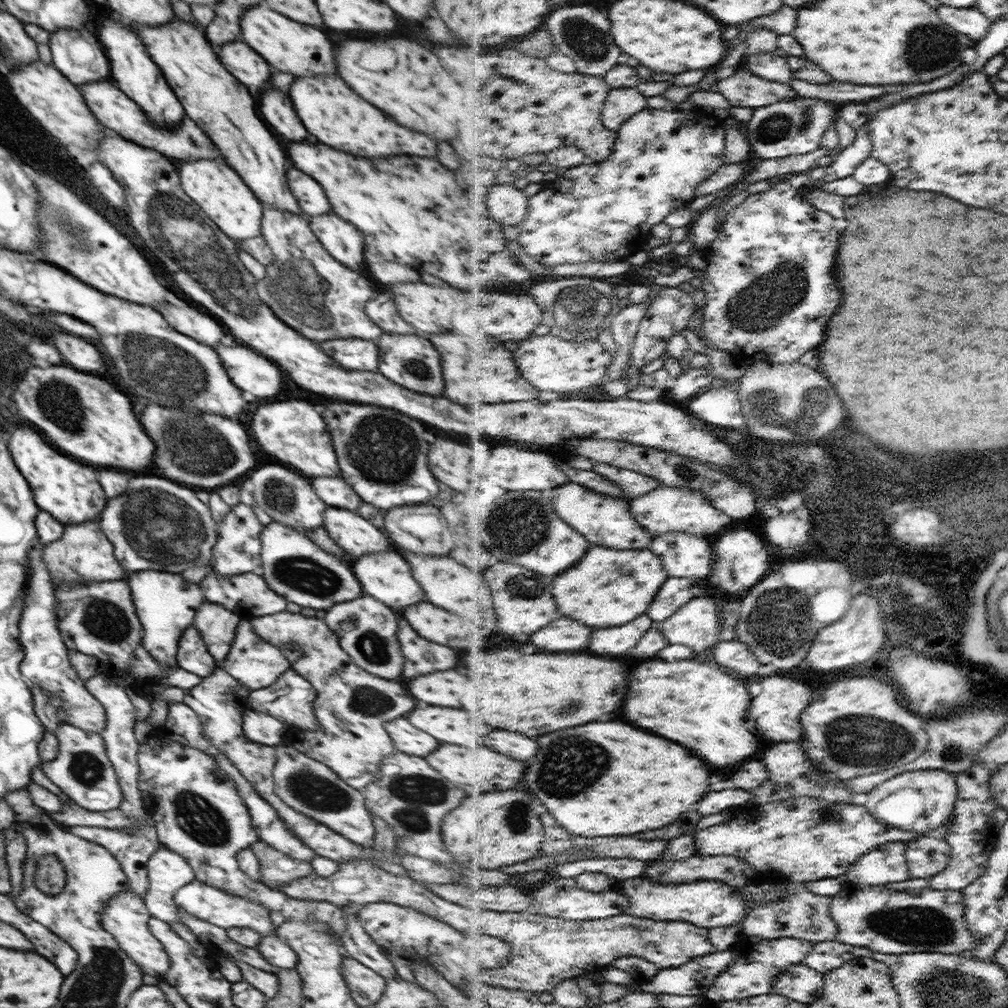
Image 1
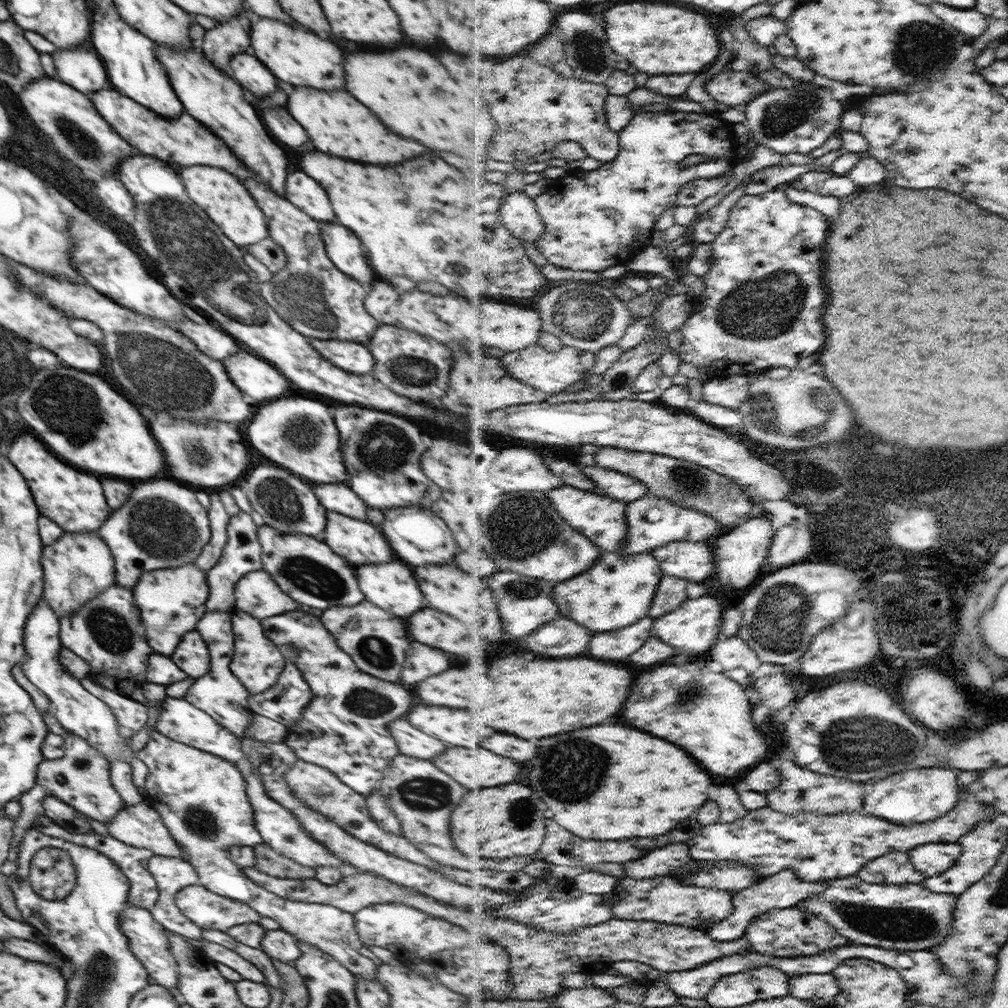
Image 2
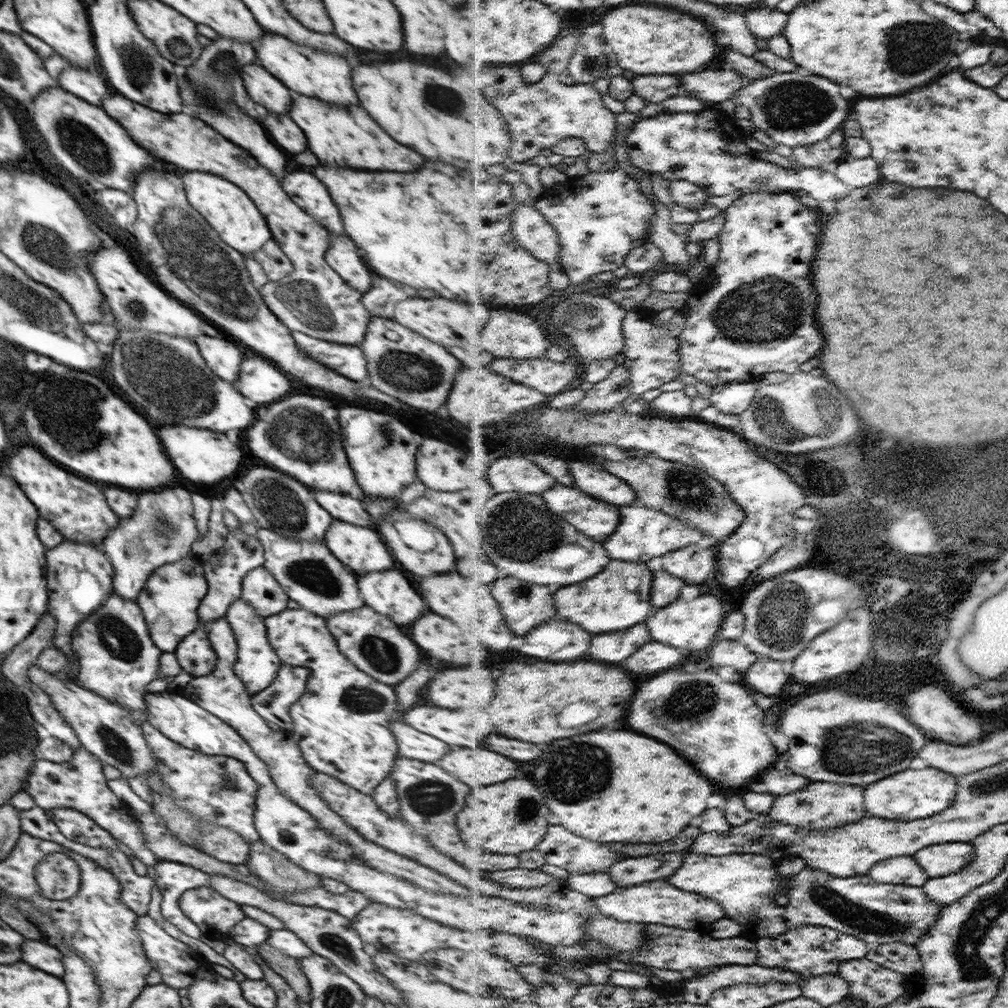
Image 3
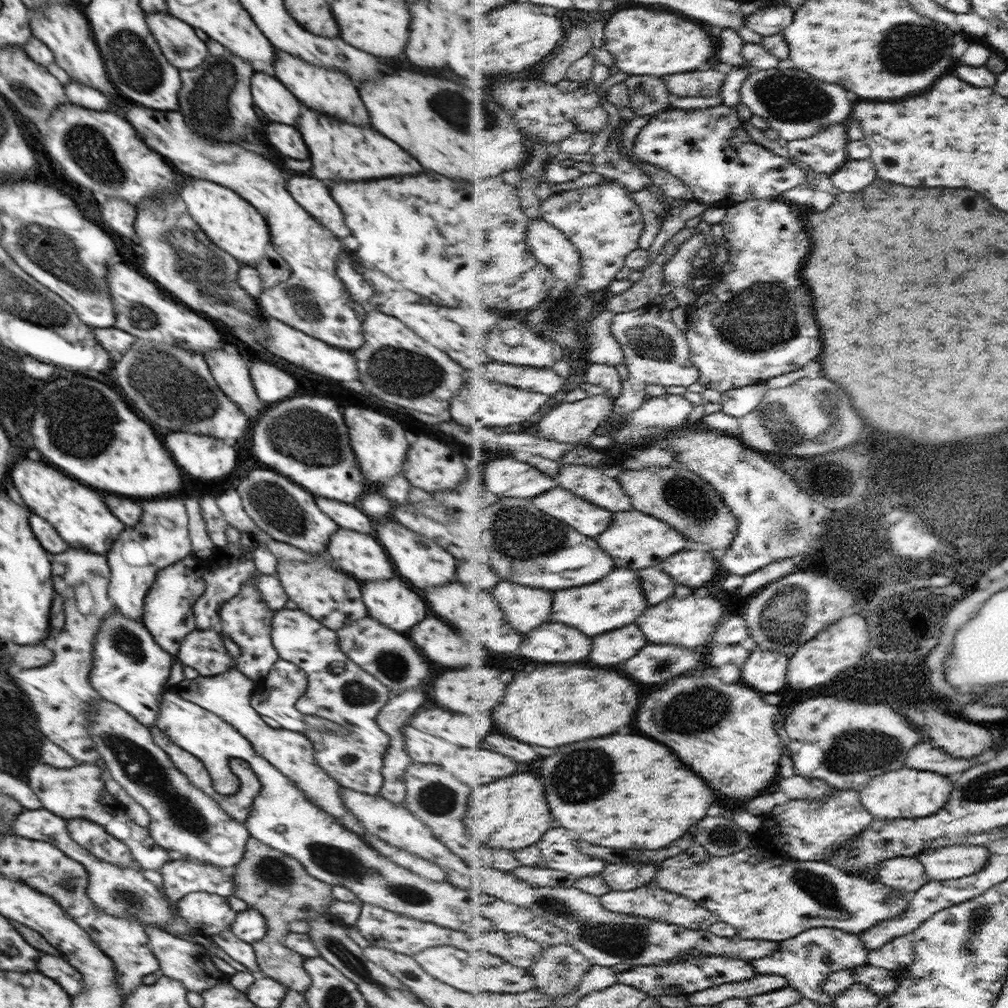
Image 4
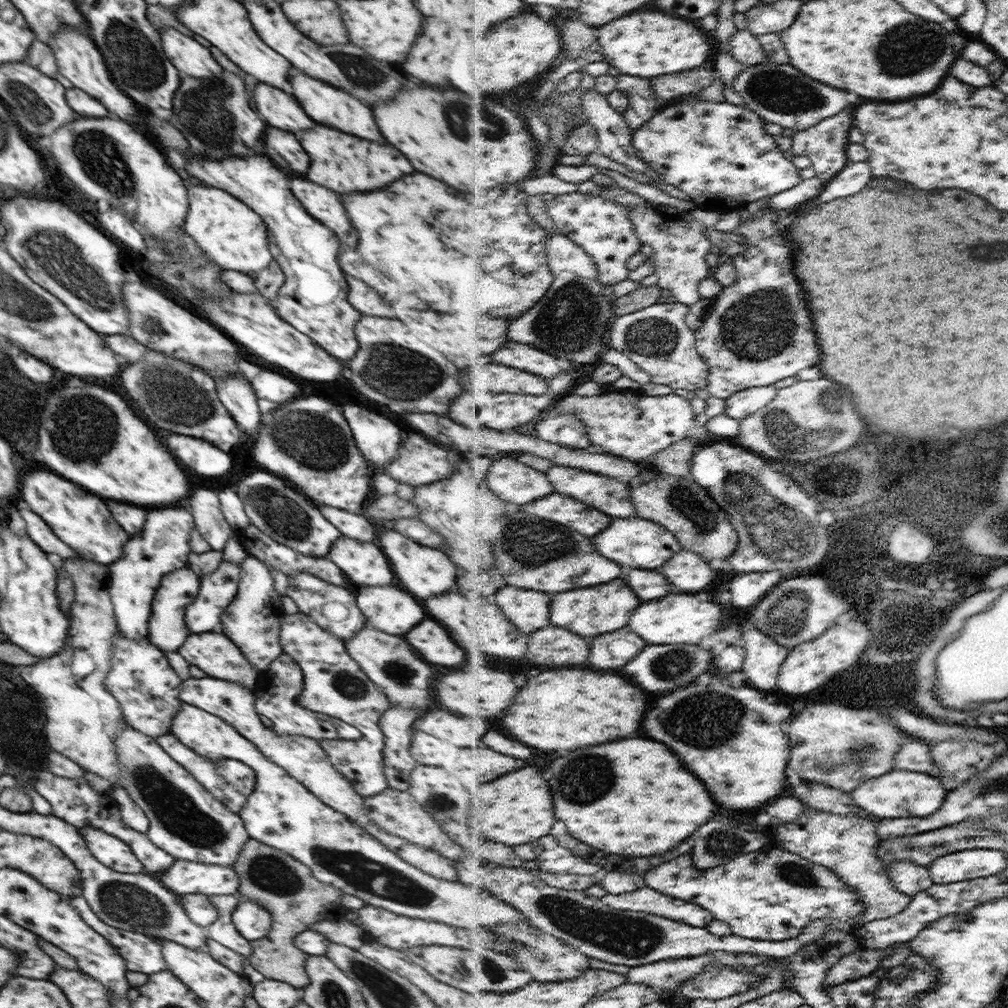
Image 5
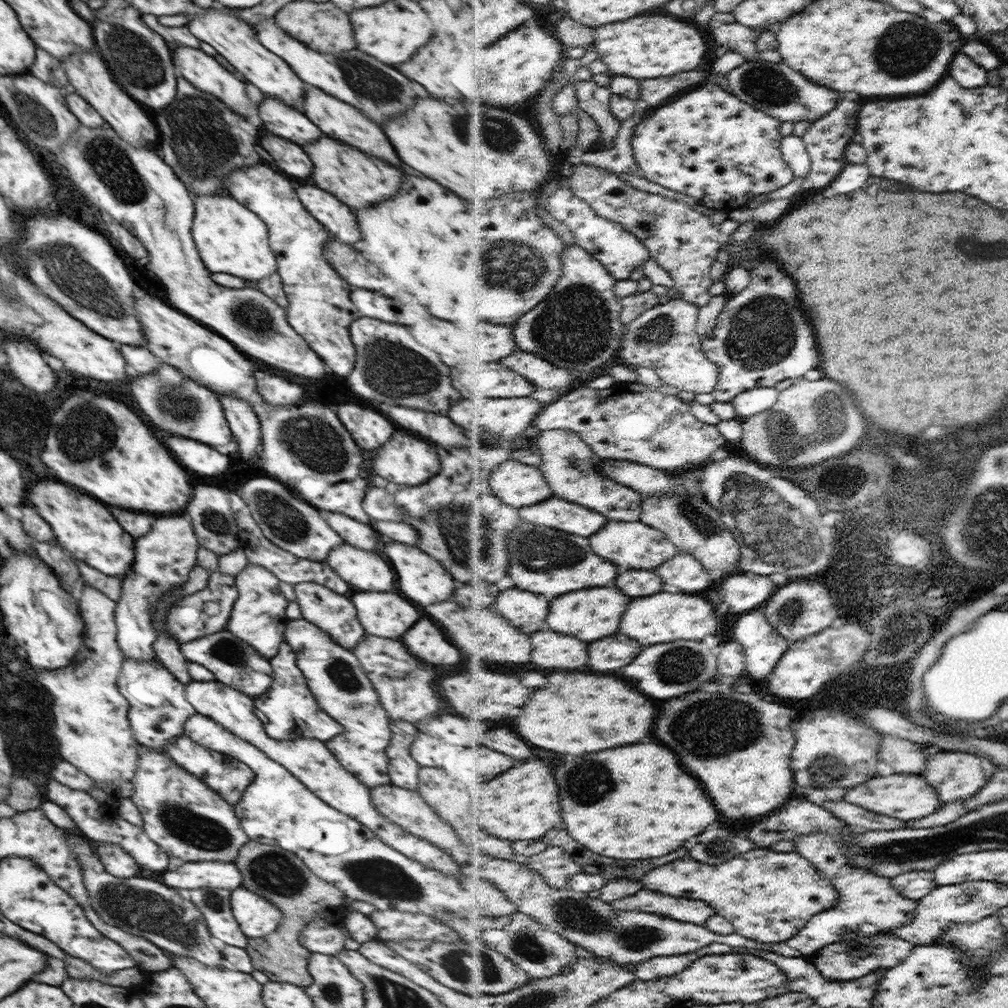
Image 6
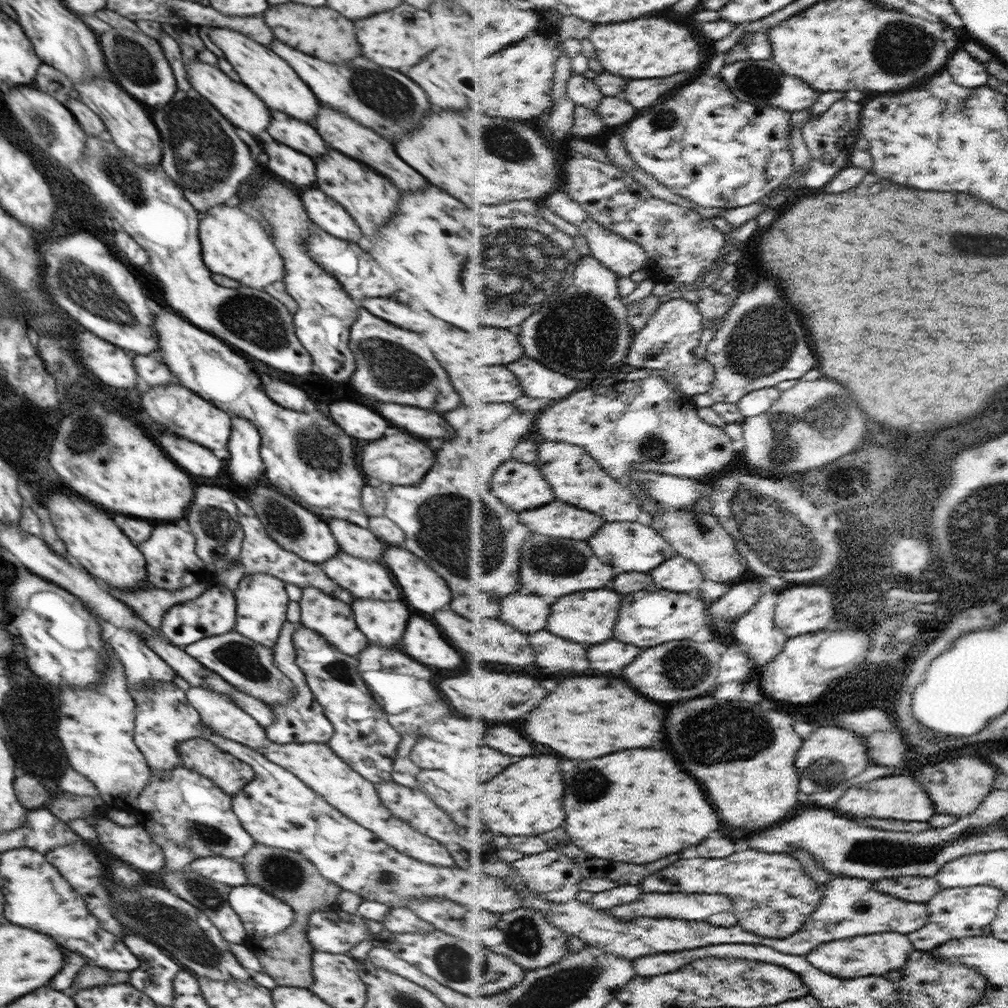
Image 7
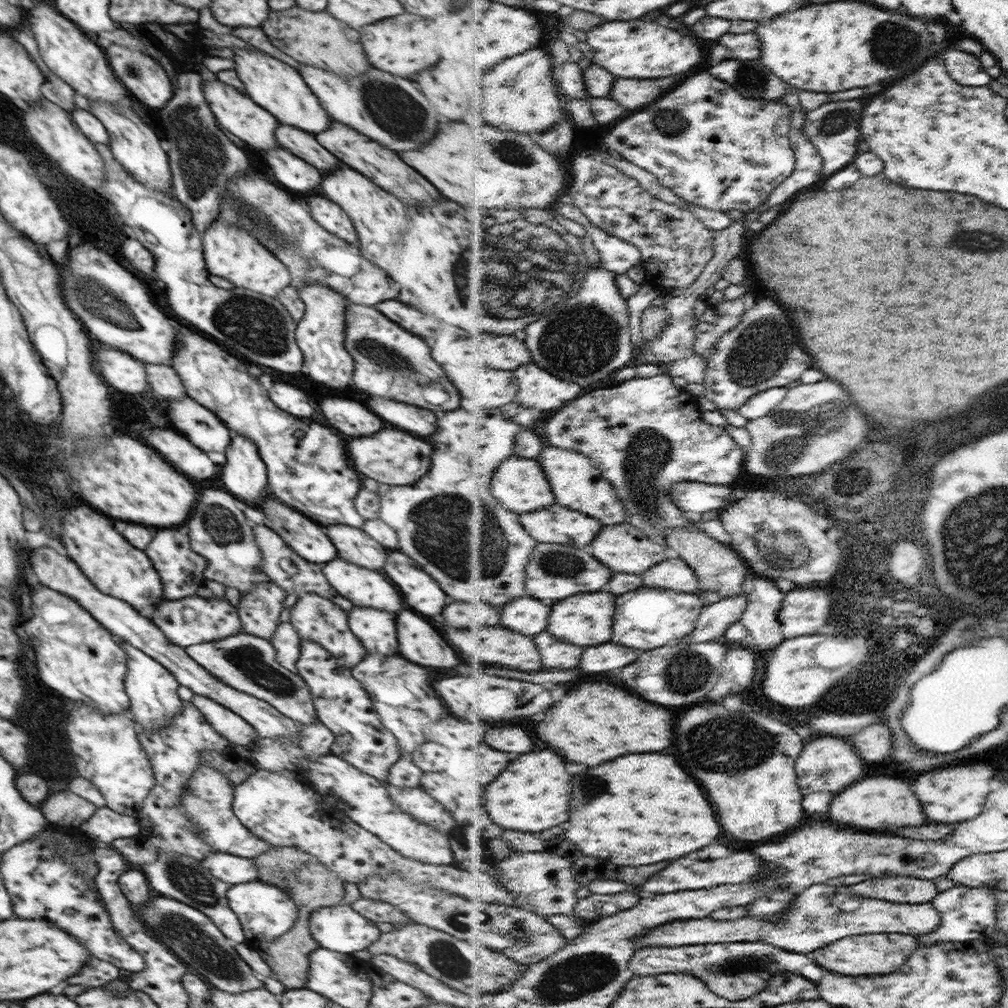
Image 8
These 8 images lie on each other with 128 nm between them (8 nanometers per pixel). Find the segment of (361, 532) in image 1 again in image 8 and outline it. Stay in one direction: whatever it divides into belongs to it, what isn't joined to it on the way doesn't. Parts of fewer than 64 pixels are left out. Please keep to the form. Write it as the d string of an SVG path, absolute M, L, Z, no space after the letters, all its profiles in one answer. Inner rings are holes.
M338 558L325 564L323 573L330 586L356 606L382 608L388 612L396 612L402 606L402 598L396 588L376 570L360 568Z

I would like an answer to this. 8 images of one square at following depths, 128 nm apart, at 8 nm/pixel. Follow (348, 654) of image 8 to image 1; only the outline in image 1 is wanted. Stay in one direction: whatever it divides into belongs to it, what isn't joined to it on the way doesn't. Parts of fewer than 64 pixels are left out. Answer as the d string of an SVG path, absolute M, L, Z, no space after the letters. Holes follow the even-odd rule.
M278 521L263 526L260 533L261 540L261 567L259 573L268 583L268 586L274 589L280 596L283 596L288 602L295 602L302 607L313 608L314 610L327 611L335 604L354 600L362 596L362 586L356 584L356 576L350 570L350 562L342 559L336 559L333 554L328 554L322 550L309 536L304 532L298 531L291 526L282 524Z

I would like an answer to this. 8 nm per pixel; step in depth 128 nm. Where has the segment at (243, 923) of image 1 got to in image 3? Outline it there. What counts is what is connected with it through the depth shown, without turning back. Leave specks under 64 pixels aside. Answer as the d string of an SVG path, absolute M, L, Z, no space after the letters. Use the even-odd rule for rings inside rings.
M208 887L193 888L179 899L181 912L196 924L201 935L213 939L228 936L231 929L245 918L240 905Z

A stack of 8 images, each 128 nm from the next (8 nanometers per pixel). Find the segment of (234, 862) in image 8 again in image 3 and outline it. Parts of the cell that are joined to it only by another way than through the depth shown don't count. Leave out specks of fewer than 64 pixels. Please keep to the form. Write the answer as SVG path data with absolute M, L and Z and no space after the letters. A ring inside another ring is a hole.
M158 861L154 866L155 884L162 895L162 917L190 938L199 939L201 931L182 912L179 899L182 893L193 888L208 887L210 873L202 872L193 866L174 861Z

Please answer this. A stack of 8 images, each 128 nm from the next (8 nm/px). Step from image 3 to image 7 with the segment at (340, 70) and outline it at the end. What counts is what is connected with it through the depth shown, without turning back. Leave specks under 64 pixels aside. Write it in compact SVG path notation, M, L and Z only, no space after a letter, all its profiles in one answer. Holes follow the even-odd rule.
M319 102L318 114L316 122L314 124L320 132L320 136L328 142L330 148L336 148L340 150L342 154L346 156L354 156L354 160L360 160L368 166L371 166L376 172L382 173L382 176L390 178L400 190L422 190L426 188L426 178L420 176L418 172L414 172L414 168L410 168L408 164L404 164L396 152L394 152L394 146L384 140L382 136L378 136L374 130L358 124L356 120L350 120L350 116L342 114L342 112L336 112L332 107L325 105L323 102Z

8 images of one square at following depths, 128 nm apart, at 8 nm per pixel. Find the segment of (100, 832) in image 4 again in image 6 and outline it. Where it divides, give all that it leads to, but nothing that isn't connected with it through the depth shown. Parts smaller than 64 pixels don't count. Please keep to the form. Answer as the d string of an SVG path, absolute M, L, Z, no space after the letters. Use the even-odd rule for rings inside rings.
M99 843L96 852L110 874L120 878L139 875L141 866L121 846Z

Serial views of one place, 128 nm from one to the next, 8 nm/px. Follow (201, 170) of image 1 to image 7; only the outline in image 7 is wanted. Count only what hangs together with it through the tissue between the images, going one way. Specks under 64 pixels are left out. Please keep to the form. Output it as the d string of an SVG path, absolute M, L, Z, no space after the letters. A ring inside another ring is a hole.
M213 206L200 214L199 239L204 264L214 274L224 274L238 284L264 291L272 282L282 281L284 261L273 239L256 217L236 206Z

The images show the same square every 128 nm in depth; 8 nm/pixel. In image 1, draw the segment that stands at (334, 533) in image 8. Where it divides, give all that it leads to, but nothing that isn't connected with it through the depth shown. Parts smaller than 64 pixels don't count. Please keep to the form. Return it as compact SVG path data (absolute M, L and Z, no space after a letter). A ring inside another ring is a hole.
M326 476L326 478L312 478L310 482L314 493L327 506L356 510L360 506L360 502L362 502L354 494L354 490L340 476L334 478L330 478L329 476Z

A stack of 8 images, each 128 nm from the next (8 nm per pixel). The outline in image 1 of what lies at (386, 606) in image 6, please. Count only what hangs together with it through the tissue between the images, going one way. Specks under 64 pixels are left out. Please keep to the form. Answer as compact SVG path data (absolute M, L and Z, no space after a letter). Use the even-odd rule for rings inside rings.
M376 552L376 554L366 554L360 560L355 559L354 574L357 580L360 580L364 592L368 596L374 596L376 600L384 602L390 608L406 608L410 604L418 604L424 600L424 590L420 584L412 578L410 564L396 552Z

